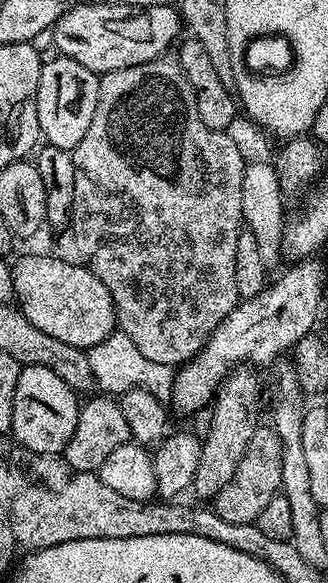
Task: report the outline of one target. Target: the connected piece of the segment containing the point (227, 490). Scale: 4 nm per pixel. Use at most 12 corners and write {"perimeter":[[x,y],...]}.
{"perimeter":[[257,427],[214,508],[253,524],[281,492],[282,443]]}

